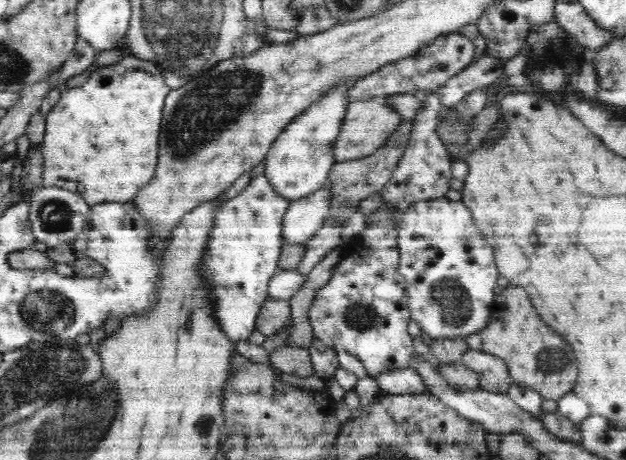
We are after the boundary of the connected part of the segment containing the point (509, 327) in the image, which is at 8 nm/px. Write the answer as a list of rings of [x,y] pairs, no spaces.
[[[508,285],[506,288],[499,288],[497,297],[491,309],[490,324],[481,333],[474,333],[473,336],[466,337],[469,349],[476,349],[484,353],[494,355],[506,362],[511,380],[514,384],[533,389],[538,392],[543,399],[558,401],[566,393],[573,391],[576,384],[579,369],[575,359],[572,359],[572,349],[562,341],[558,333],[554,333],[548,325],[540,325],[542,319],[534,311],[528,295],[524,289]]]

